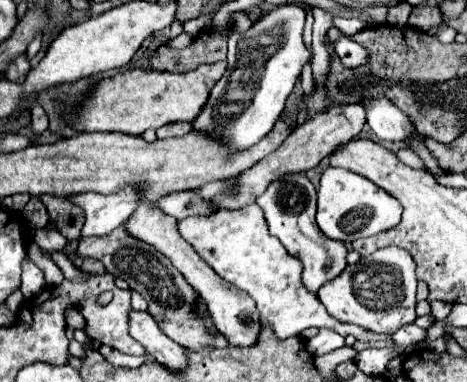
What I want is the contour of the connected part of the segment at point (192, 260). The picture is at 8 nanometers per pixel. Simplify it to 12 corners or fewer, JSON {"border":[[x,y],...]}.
{"border":[[142,201],[124,223],[198,291],[234,347],[256,345],[260,315],[180,237],[174,217]]}

